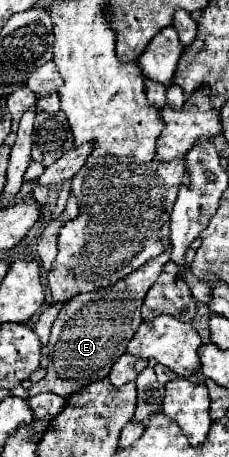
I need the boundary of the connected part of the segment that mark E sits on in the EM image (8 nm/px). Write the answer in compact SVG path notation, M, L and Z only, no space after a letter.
M169 221L163 223L159 233L161 233L161 241L165 243L165 251L159 257L153 257L135 273L123 277L115 285L103 287L93 293L83 293L63 305L51 327L51 337L47 343L49 349L47 373L41 381L29 387L29 397L43 391L51 391L67 397L71 393L77 393L91 381L99 381L109 375L113 363L125 353L127 341L135 335L135 329L141 325L141 303L145 293L163 273L163 265L171 259Z

